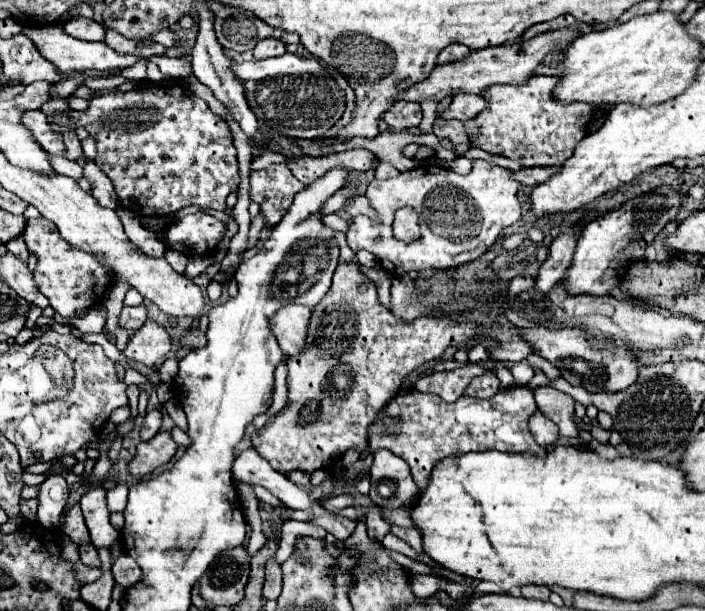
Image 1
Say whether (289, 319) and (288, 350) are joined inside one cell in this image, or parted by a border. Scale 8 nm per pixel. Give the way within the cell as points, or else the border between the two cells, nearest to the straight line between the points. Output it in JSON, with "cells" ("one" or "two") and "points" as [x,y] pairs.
{"cells":"one","points":[[286,334]]}

